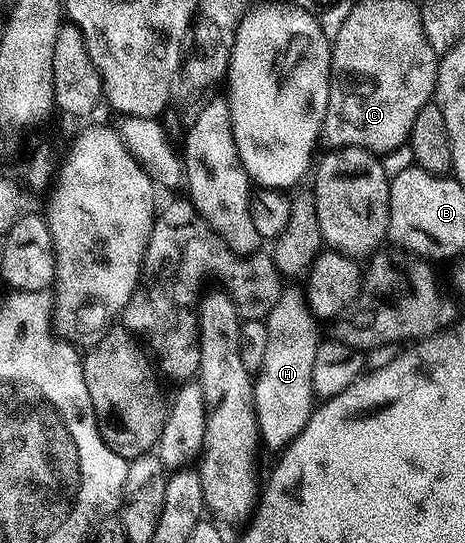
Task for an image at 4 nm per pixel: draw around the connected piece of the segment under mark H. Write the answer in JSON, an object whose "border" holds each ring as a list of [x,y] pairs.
{"border":[[[283,288],[276,307],[266,318],[268,347],[264,350],[264,363],[259,367],[254,383],[254,410],[258,432],[263,446],[281,451],[293,441],[308,423],[316,408],[312,387],[312,363],[316,363],[319,318],[315,317],[301,288]]]}

